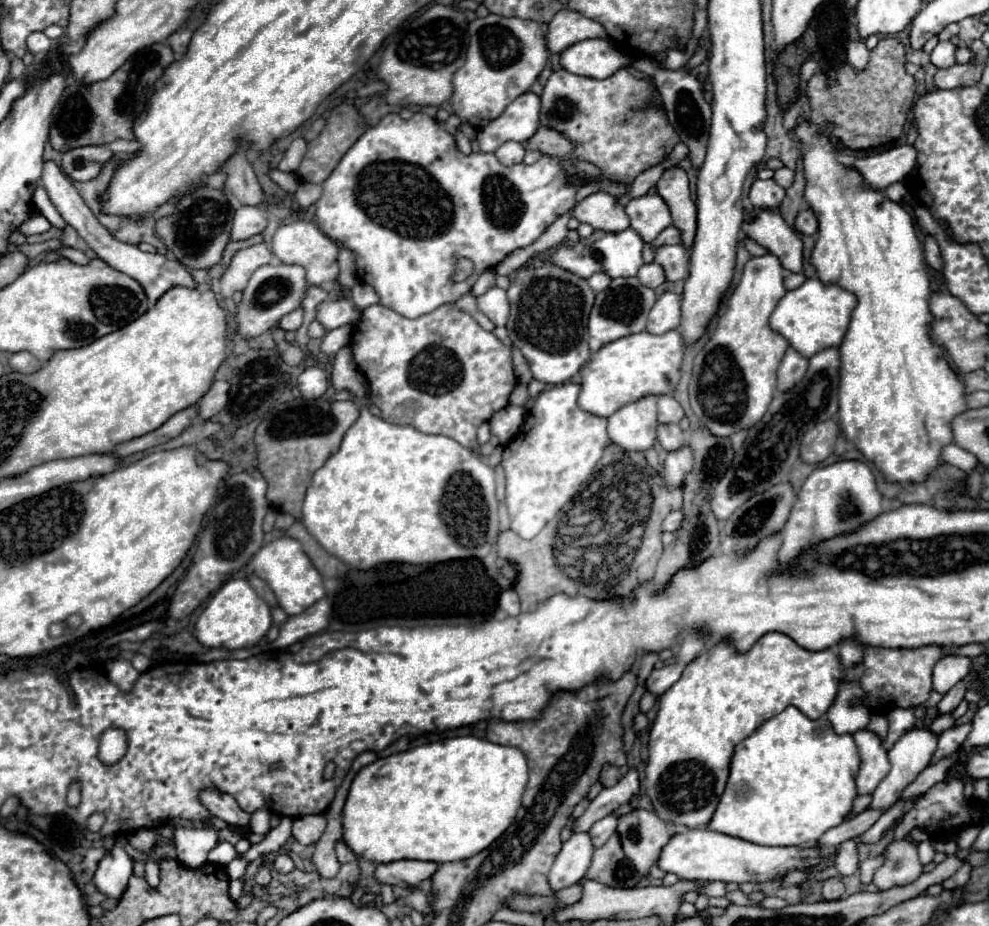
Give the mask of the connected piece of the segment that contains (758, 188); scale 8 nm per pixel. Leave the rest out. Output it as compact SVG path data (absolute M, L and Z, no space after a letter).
M755 180L749 192L749 202L755 208L779 208L785 198L785 190L773 180Z

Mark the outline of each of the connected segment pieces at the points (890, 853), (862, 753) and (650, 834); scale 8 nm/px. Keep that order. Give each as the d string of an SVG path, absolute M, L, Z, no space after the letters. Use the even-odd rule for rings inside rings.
M913 828L909 838L913 842L909 842L907 838L893 840L885 848L883 852L885 862L873 876L873 884L877 886L877 890L889 890L893 886L909 884L917 880L919 874L923 872L923 864L919 862L919 856L917 856L917 844L921 840L927 840L929 834L925 828Z
M859 730L857 734L853 734L853 738L859 748L859 758L861 758L861 768L855 778L857 794L871 794L875 790L875 786L889 772L887 750L883 748L877 734L873 734L869 730Z
M633 808L629 814L619 816L617 834L623 844L625 856L641 870L645 876L651 866L655 866L661 848L671 838L667 824L649 810Z

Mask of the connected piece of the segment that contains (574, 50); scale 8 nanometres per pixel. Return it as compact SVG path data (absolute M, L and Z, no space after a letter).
M589 38L561 52L561 66L573 74L589 78L609 78L631 64L631 56L621 52L607 38Z

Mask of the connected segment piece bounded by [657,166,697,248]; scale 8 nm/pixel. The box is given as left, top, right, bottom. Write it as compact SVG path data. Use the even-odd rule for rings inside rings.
M679 166L669 168L657 182L657 192L669 204L673 224L681 230L683 244L691 248L693 234L697 228L697 208L695 208L695 202L691 200L689 178L685 170Z

